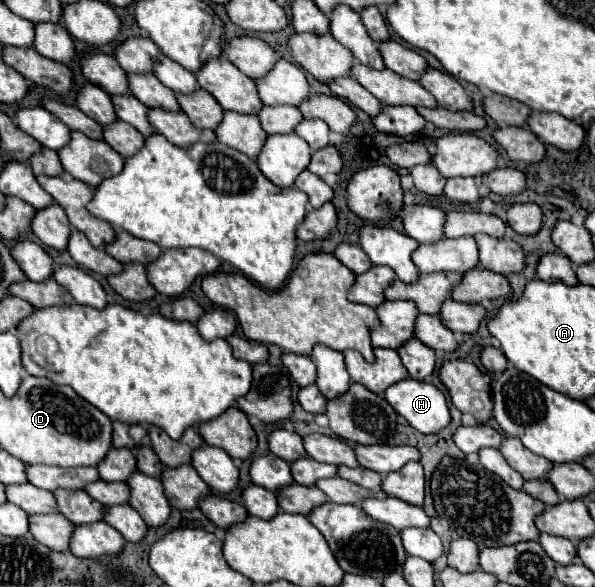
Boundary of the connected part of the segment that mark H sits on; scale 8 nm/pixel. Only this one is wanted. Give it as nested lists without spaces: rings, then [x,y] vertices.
[[[403,378],[385,390],[385,400],[421,434],[435,434],[451,420],[445,396],[429,382]]]

